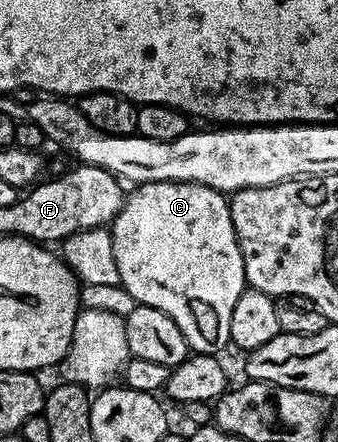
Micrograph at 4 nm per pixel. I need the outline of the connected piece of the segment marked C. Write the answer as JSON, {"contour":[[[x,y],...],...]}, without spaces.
{"contour":[[[160,181],[159,183],[143,183],[136,186],[125,198],[123,207],[117,213],[115,220],[111,222],[111,232],[113,235],[113,246],[115,247],[115,267],[119,267],[120,288],[126,289],[134,298],[132,299],[138,305],[155,307],[163,311],[163,315],[171,315],[175,319],[175,327],[183,331],[187,339],[190,350],[193,353],[211,353],[220,354],[220,349],[224,345],[230,344],[231,335],[231,311],[235,311],[235,303],[239,295],[246,289],[245,268],[243,267],[243,255],[239,251],[239,243],[235,235],[235,227],[231,223],[231,211],[226,194],[218,189],[203,187],[199,183],[179,183],[178,181]]]}

